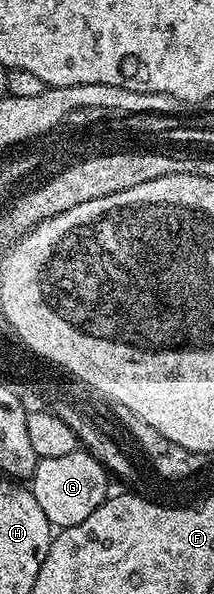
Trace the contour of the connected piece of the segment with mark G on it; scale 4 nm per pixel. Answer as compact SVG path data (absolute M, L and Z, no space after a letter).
M84 448L70 452L67 456L51 456L38 461L31 479L33 501L39 504L43 516L57 528L79 526L99 504L103 504L109 490L110 475L99 460Z

